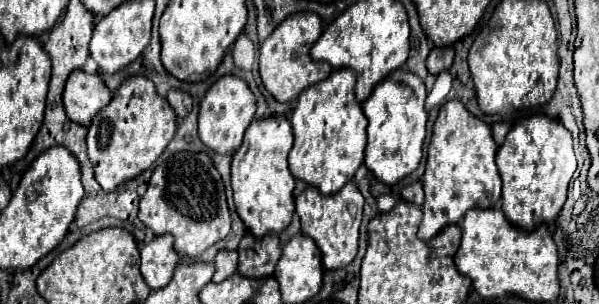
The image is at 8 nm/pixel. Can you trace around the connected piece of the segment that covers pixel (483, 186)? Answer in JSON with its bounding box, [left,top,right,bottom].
[418,99,500,241]

